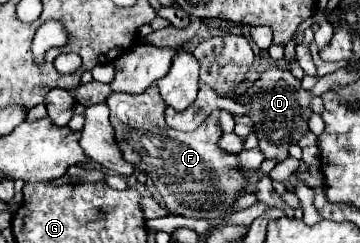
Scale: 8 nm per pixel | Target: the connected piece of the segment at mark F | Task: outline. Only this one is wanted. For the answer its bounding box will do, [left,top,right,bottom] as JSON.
[111,86,247,220]

